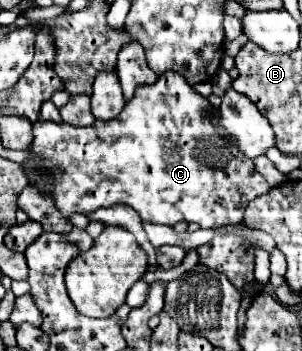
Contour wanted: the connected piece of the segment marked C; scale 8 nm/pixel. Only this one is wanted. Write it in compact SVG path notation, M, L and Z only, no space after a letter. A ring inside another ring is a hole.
M167 72L167 76L159 76L157 82L149 88L139 88L139 92L135 92L135 96L131 98L131 102L125 104L123 112L119 114L119 118L111 120L111 122L95 122L93 126L87 126L87 128L71 128L69 124L61 122L61 124L55 124L55 122L47 122L47 120L37 120L33 124L33 142L29 146L29 160L25 160L21 164L27 180L29 180L29 186L33 188L39 188L41 194L45 196L51 196L57 210L67 218L71 216L73 212L81 212L81 214L89 214L93 210L99 210L99 208L109 208L113 204L125 204L125 206L131 206L139 216L141 220L145 222L153 222L153 224L167 224L167 226L175 226L177 222L185 220L185 222L195 222L199 224L201 228L219 228L219 226L225 226L225 224L237 224L243 220L243 212L247 208L247 204L251 200L255 200L257 196L263 196L271 190L271 186L267 184L267 180L255 170L255 164L251 158L243 156L243 152L237 148L237 144L233 144L231 140L227 140L213 124L213 118L219 116L219 108L213 108L209 104L207 98L203 98L201 94L197 94L189 84L187 80L183 80L183 76L177 76L177 72ZM33 170L45 170L51 174L53 178L53 184L51 186L45 186L41 182L39 176L33 174Z

